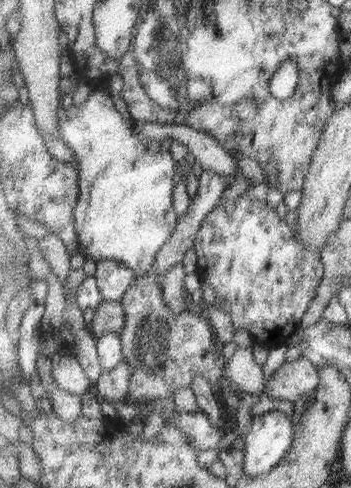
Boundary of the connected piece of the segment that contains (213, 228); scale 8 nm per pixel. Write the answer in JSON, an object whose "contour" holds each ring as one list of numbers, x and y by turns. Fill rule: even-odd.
{"contour":[[242,194,238,199,224,200,214,210,212,210,206,219,202,222,198,237,195,239,196,255,198,256,198,267,196,273,200,277,201,282,209,283,216,290,219,300,216,306,221,306,230,314,234,330,247,329,252,335,256,335,258,341,266,343,266,347,274,349,280,347,288,337,292,337,292,333,298,329,300,321,305,317,309,310,310,304,317,296,318,288,325,277,325,263,322,263,321,254,314,252,312,249,304,247,295,236,293,225,288,225,278,213,275,207,270,207,267,201,250,200,246,194]]}

